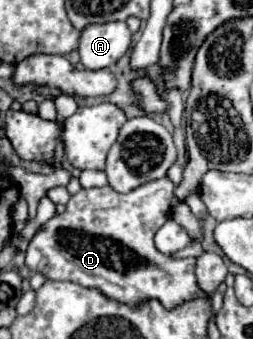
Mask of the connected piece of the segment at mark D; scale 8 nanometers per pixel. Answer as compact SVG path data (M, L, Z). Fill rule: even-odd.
M168 177L150 181L148 185L140 185L130 193L116 193L110 185L82 189L78 195L70 197L70 201L66 203L66 211L62 215L54 215L38 227L36 235L28 243L24 263L30 271L38 271L48 279L72 281L82 287L94 287L100 289L106 297L112 297L126 305L138 305L154 297L164 307L172 309L188 299L204 295L194 275L196 259L172 259L170 255L162 255L154 245L154 233L164 225L164 221L168 221L172 213L172 199L174 185Z

